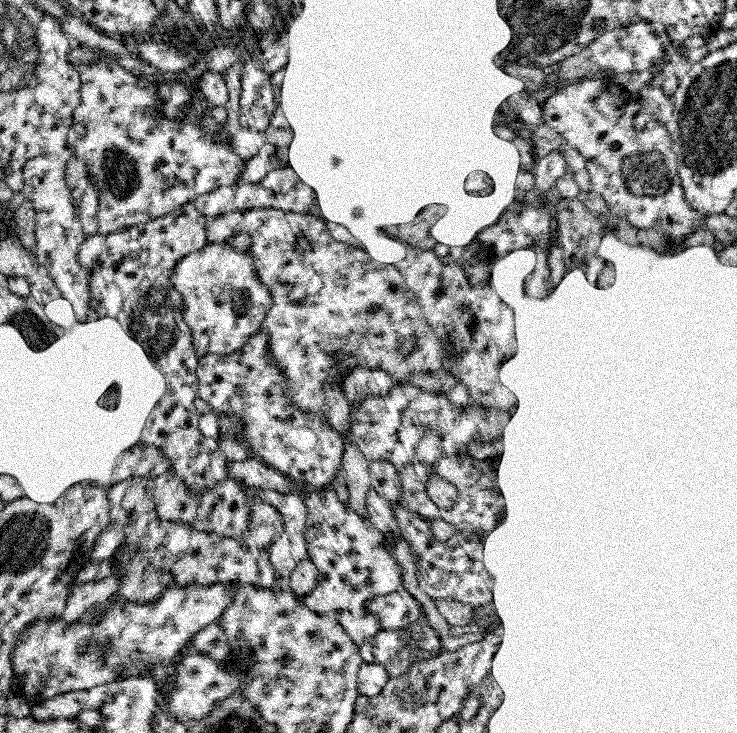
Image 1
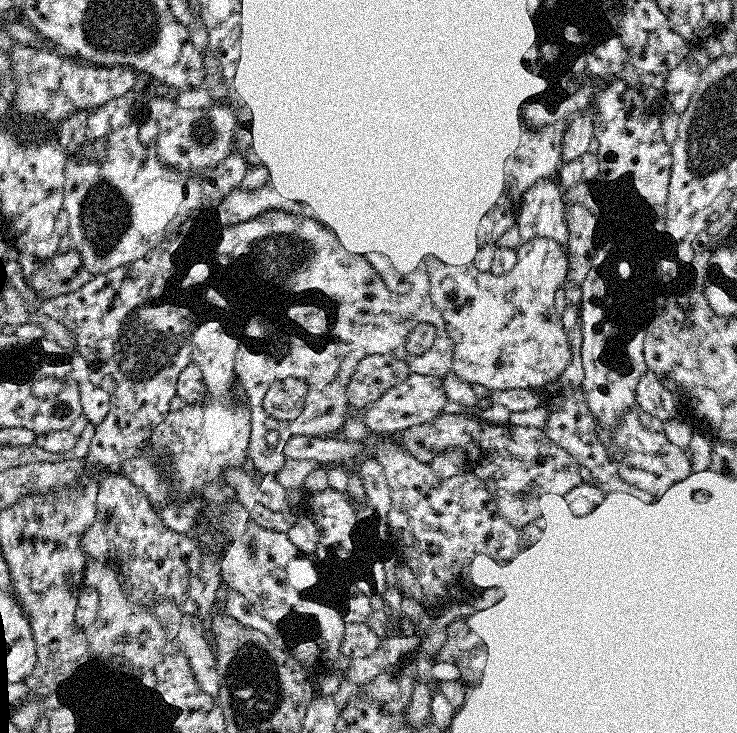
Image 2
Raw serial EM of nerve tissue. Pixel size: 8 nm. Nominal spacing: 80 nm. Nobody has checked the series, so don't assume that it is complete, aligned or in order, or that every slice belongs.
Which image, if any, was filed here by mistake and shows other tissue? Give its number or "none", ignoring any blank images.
none

